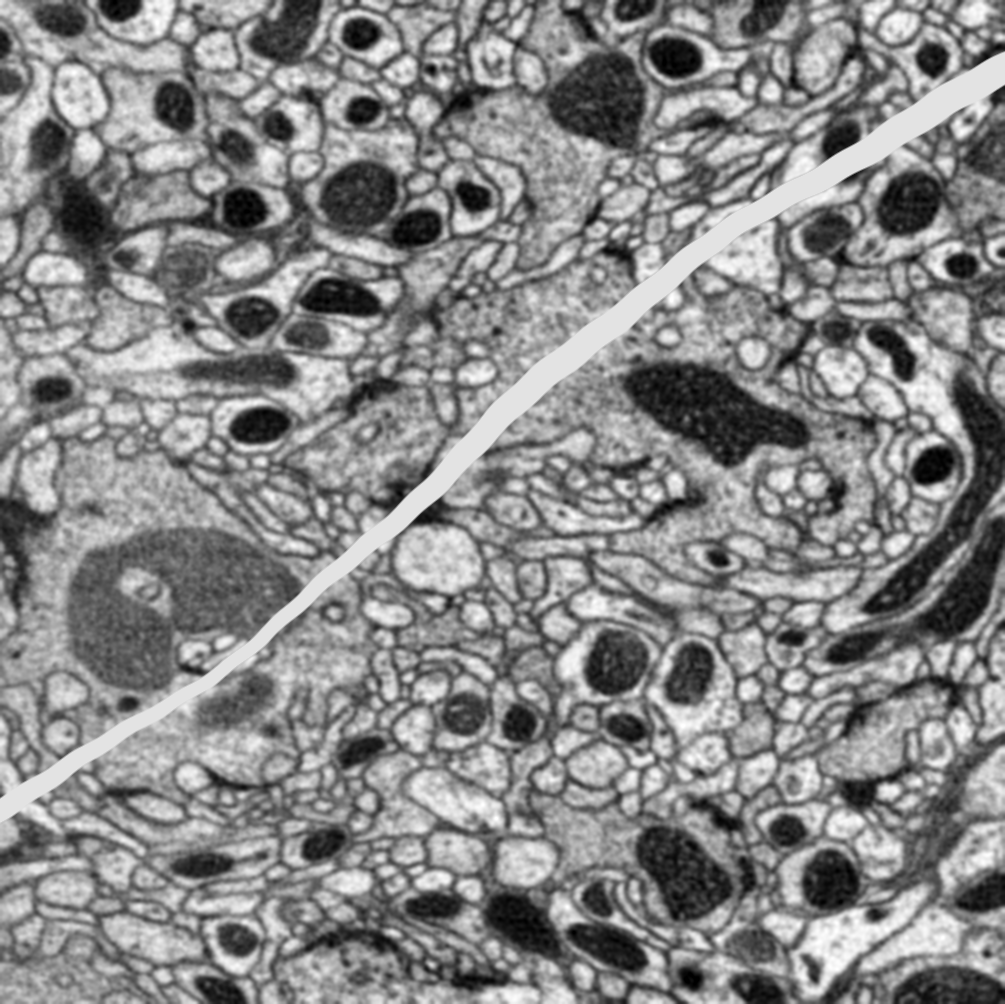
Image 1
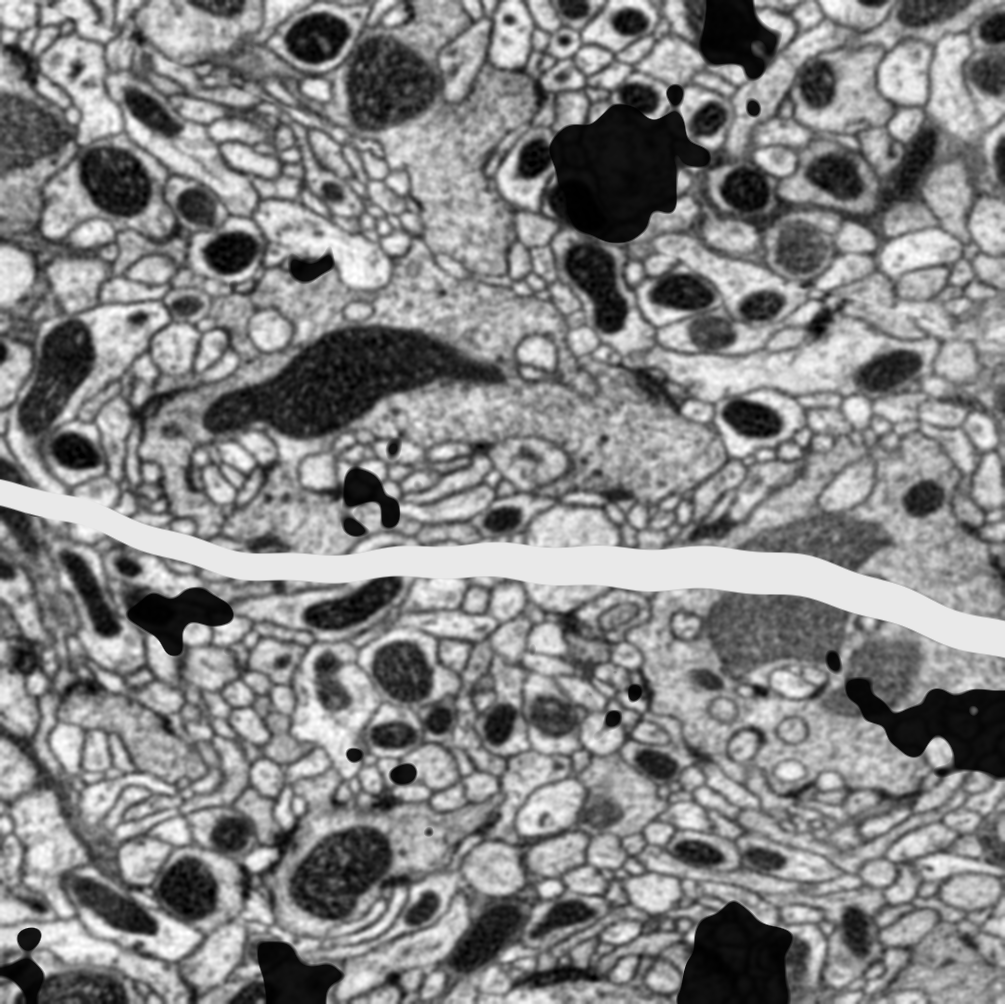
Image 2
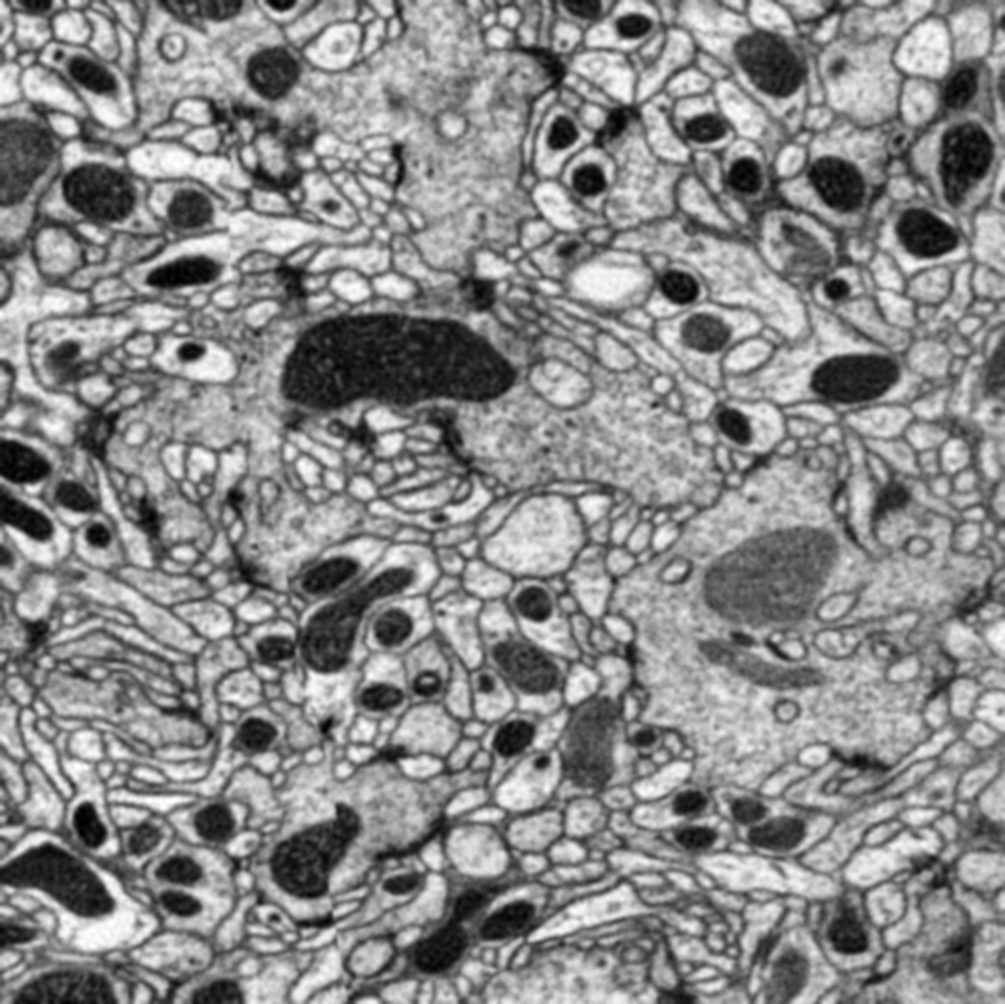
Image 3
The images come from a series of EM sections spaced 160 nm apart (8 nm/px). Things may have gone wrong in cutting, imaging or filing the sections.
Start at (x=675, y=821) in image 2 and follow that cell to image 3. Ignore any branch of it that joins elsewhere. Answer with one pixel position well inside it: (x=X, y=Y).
(x=677, y=772)

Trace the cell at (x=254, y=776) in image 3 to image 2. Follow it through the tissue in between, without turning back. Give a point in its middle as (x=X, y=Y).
(x=259, y=809)

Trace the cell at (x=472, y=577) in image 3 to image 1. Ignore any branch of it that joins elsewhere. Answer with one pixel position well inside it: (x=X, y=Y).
(x=502, y=571)

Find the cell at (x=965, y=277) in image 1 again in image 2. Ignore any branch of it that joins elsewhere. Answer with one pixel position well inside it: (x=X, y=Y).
(x=92, y=233)

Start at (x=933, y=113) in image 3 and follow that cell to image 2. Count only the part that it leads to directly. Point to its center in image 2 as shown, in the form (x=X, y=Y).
(x=905, y=126)

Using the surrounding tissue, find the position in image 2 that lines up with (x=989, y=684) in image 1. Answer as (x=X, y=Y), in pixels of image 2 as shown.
(x=33, y=693)

